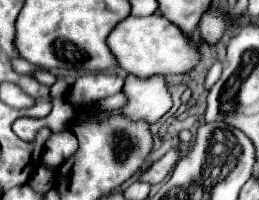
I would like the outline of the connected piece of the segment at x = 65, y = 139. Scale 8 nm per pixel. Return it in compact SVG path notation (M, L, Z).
M61 130L57 134L51 134L51 138L45 142L41 166L55 170L59 164L63 164L75 152L77 152L77 138L75 138L73 132Z

